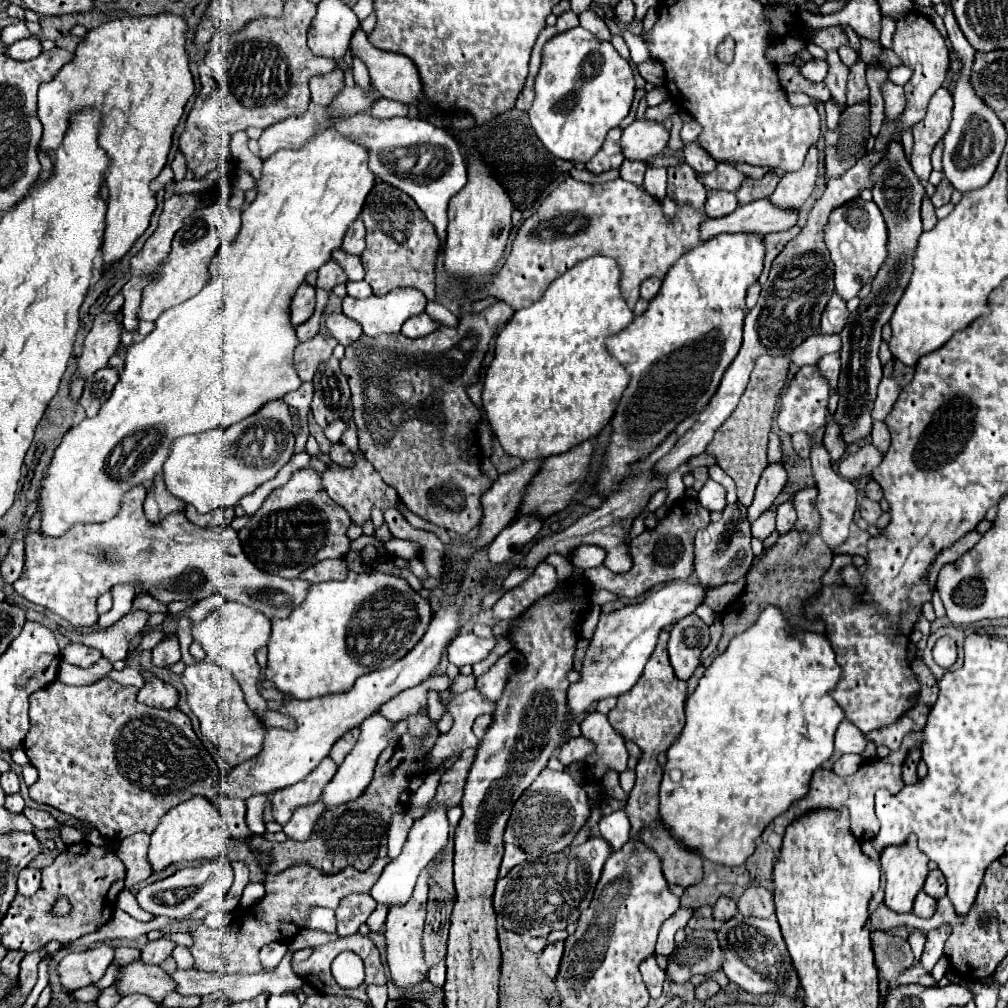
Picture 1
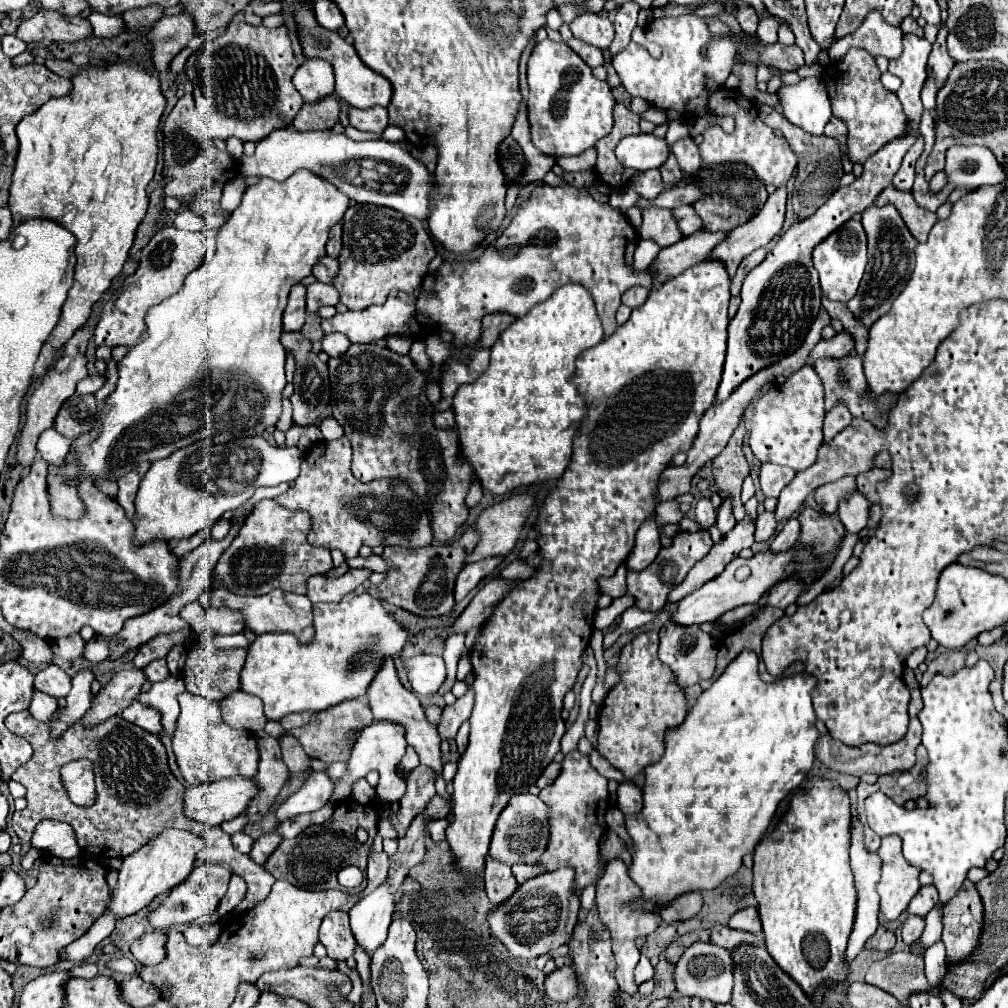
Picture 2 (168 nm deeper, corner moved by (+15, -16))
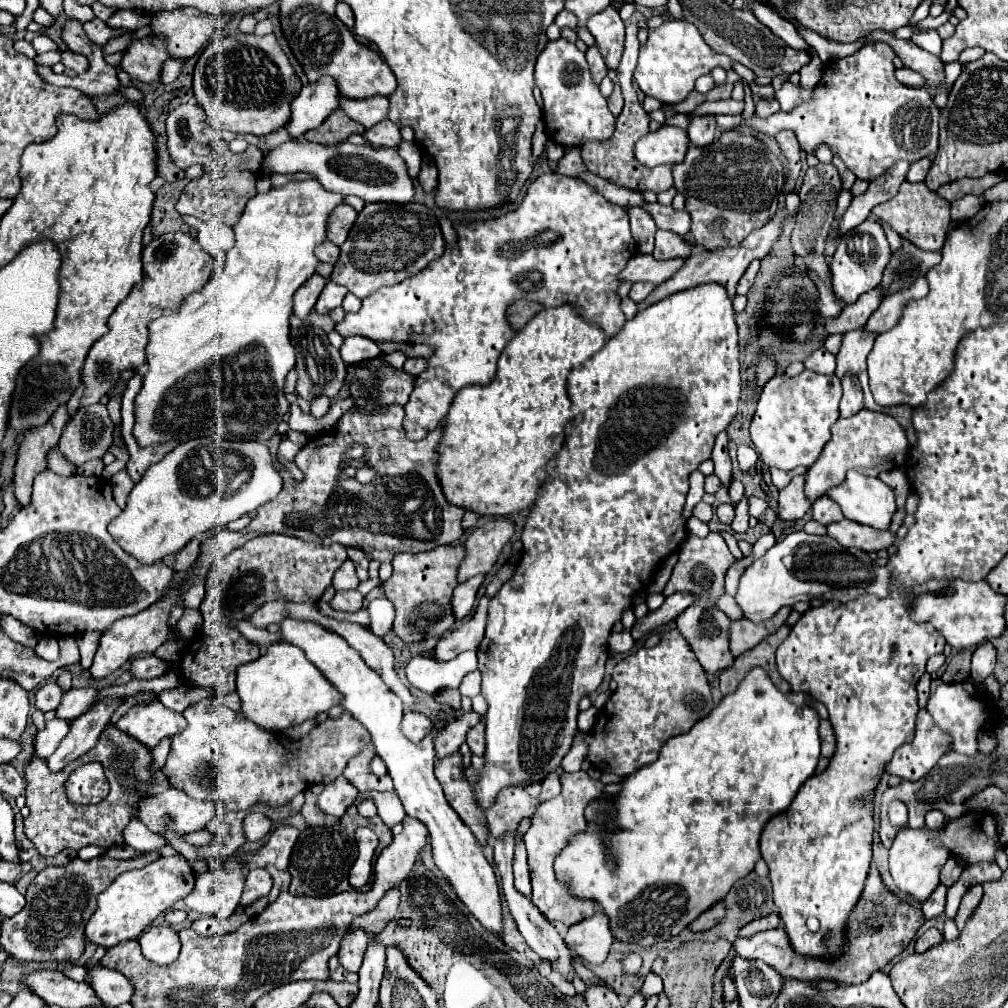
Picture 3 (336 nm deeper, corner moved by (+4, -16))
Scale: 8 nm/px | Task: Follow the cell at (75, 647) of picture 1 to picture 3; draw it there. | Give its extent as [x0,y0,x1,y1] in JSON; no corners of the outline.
[36,680,62,712]

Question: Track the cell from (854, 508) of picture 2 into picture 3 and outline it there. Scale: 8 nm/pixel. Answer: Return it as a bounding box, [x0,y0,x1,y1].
[826,470,896,530]

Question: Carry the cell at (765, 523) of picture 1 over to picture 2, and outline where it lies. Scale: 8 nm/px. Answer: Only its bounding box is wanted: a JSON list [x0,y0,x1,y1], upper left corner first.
[755,512,777,542]

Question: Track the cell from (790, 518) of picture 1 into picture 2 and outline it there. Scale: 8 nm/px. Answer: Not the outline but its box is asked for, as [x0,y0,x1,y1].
[775,418,885,526]

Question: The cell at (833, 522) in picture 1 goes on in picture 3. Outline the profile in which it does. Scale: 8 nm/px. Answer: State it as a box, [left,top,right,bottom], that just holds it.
[750,370,842,470]

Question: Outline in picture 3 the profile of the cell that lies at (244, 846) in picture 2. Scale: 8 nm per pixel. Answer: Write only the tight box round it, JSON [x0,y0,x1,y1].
[184,867,245,920]

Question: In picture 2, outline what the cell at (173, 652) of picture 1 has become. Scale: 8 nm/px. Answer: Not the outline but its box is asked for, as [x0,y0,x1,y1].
[83,668,147,726]

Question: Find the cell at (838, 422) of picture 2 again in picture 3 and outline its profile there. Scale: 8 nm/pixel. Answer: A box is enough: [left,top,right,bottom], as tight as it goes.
[840,374,864,418]

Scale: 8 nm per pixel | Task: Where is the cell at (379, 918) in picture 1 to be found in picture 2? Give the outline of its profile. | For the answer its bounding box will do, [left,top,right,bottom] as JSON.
[353,944,369,990]

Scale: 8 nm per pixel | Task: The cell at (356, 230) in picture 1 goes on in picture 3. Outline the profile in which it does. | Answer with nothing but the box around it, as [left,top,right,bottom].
[326,202,358,246]

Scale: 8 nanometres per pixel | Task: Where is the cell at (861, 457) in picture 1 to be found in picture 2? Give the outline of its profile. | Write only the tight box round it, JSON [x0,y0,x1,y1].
[815,476,857,512]

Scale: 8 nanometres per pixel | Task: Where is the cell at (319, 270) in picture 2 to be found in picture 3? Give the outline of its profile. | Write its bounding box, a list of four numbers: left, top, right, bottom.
[316,240,338,264]

